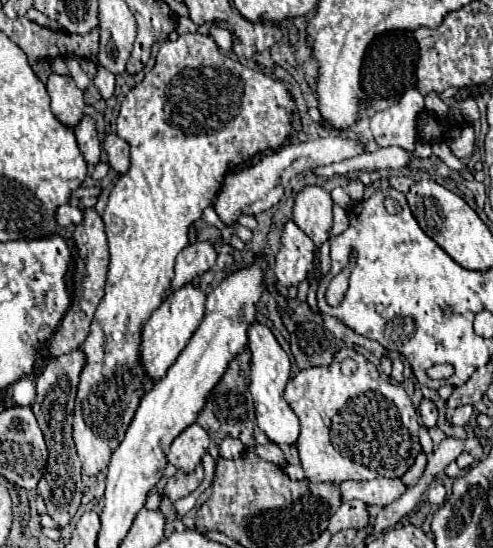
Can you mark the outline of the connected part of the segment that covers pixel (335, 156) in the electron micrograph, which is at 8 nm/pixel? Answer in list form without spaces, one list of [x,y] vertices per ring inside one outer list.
[[[329,135],[329,137],[319,137],[315,141],[305,141],[305,143],[289,143],[273,153],[267,153],[265,157],[261,157],[257,163],[229,173],[225,177],[223,189],[217,197],[215,203],[215,211],[221,217],[221,221],[225,225],[233,225],[237,221],[237,217],[241,213],[249,213],[249,215],[257,215],[261,211],[267,211],[269,207],[277,205],[279,199],[283,197],[283,189],[285,183],[303,171],[309,171],[313,167],[323,167],[323,165],[331,165],[331,163],[341,163],[345,159],[353,159],[357,155],[363,155],[365,147],[361,141],[357,139],[349,139],[349,137],[339,137],[339,135]]]

